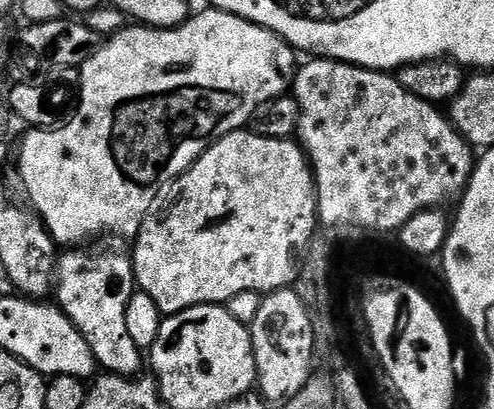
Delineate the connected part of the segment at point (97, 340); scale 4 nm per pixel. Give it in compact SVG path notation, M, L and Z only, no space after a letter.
M66 252L58 259L58 273L56 275L57 305L63 314L67 314L74 327L81 332L84 340L94 353L99 367L114 376L134 376L138 365L144 362L143 351L132 344L132 336L128 336L128 300L136 293L134 281L134 263L122 254L78 254L82 252Z

